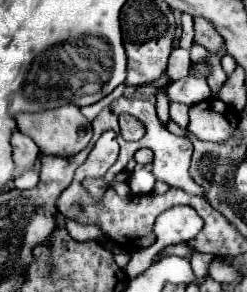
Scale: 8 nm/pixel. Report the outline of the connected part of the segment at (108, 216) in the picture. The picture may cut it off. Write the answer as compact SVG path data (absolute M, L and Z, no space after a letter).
M76 182L74 186L70 184L70 186L62 192L62 196L60 196L60 200L58 200L58 210L60 210L66 218L76 220L76 222L80 222L80 224L98 224L100 230L102 230L108 238L112 238L114 242L118 242L118 244L122 244L122 246L124 246L124 238L126 238L126 244L130 244L130 246L134 246L134 248L146 248L146 246L150 246L150 244L154 242L154 220L158 218L158 214L162 214L162 212L164 212L166 208L170 208L170 206L176 206L176 204L192 206L192 208L202 216L202 220L206 220L206 214L218 214L214 208L210 208L210 204L208 204L204 198L186 194L184 190L178 190L178 188L170 188L170 190L168 190L166 194L162 194L162 196L144 194L144 196L130 196L128 200L122 200L122 198L116 194L114 188L108 188L100 204L92 202L92 204L90 204L90 206L92 206L90 210L80 212L80 210L76 208L76 204L78 204L82 198L86 198L86 196L82 196L80 182Z

